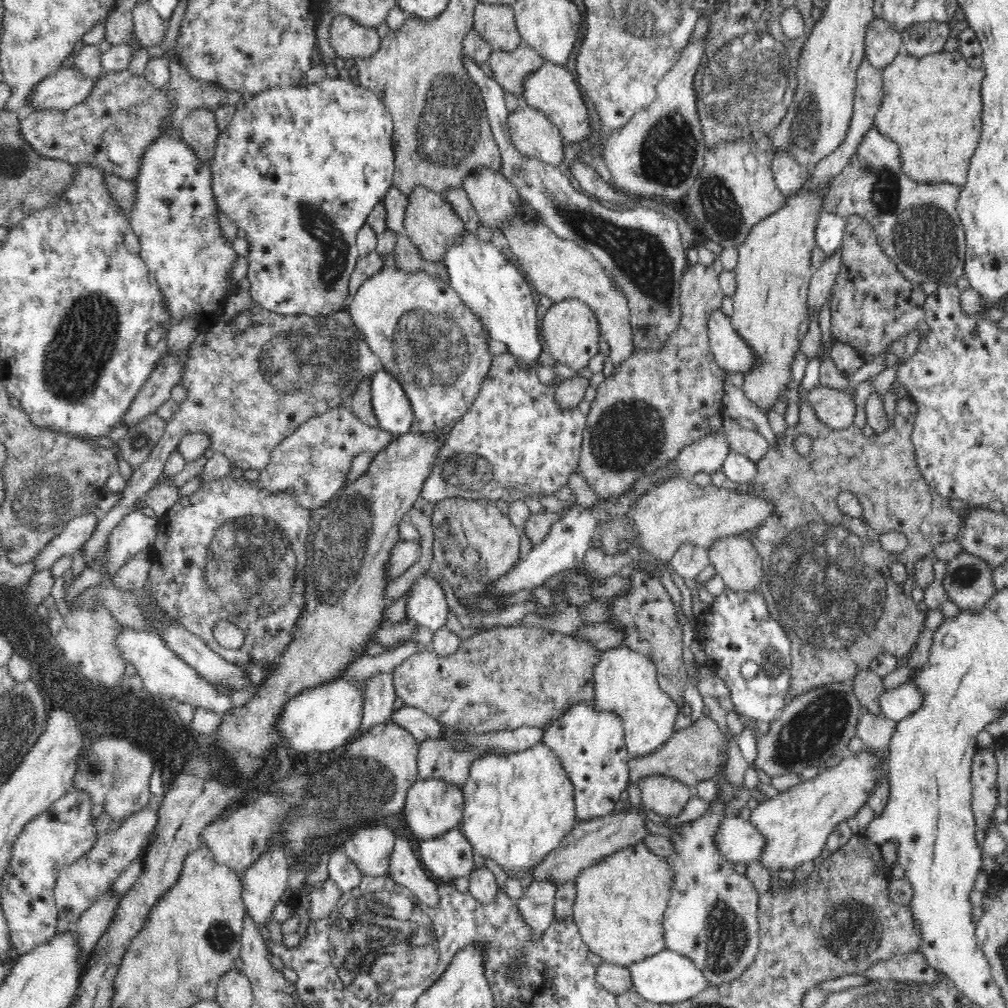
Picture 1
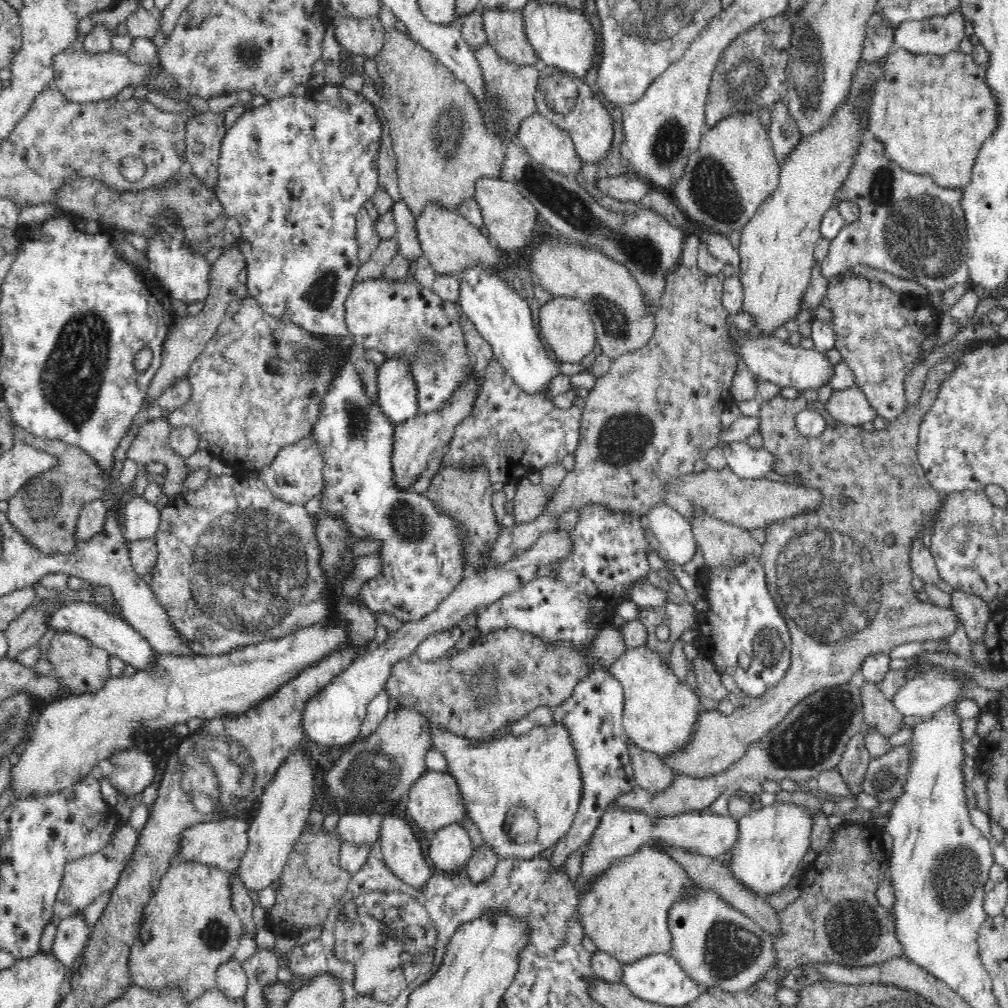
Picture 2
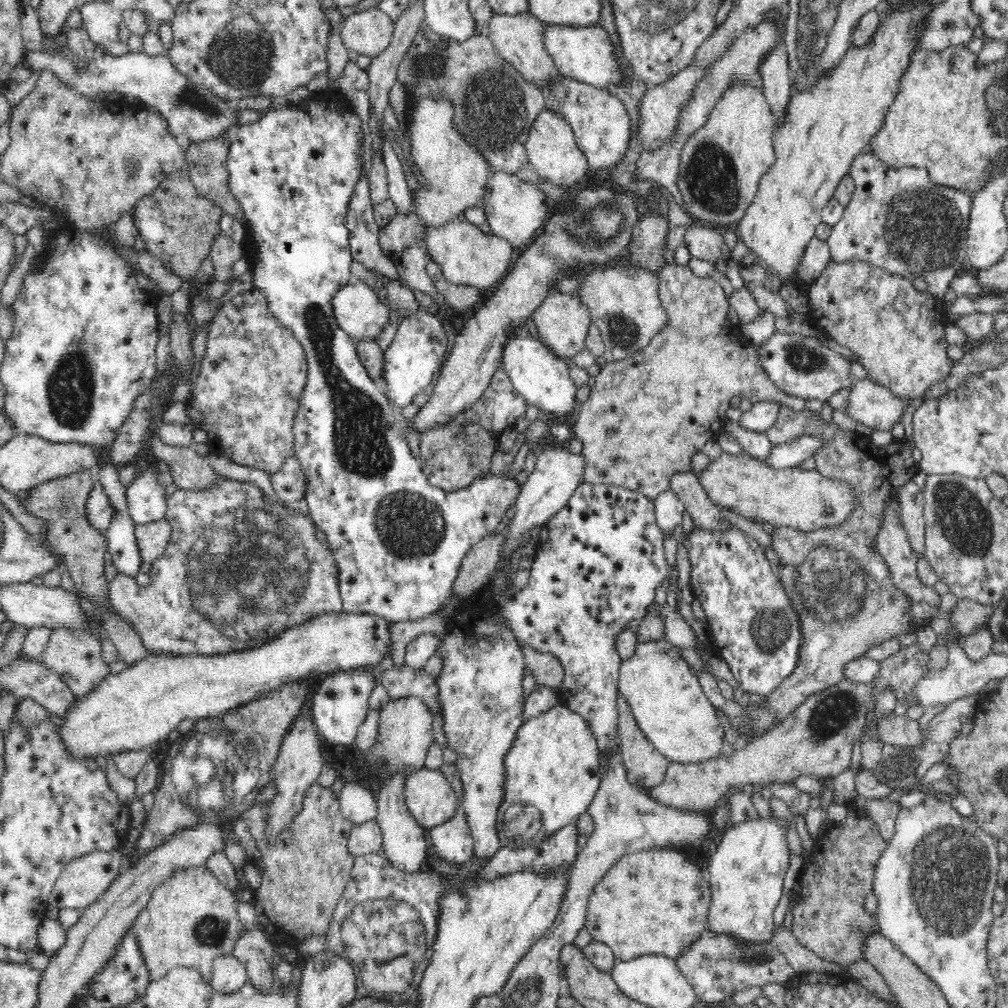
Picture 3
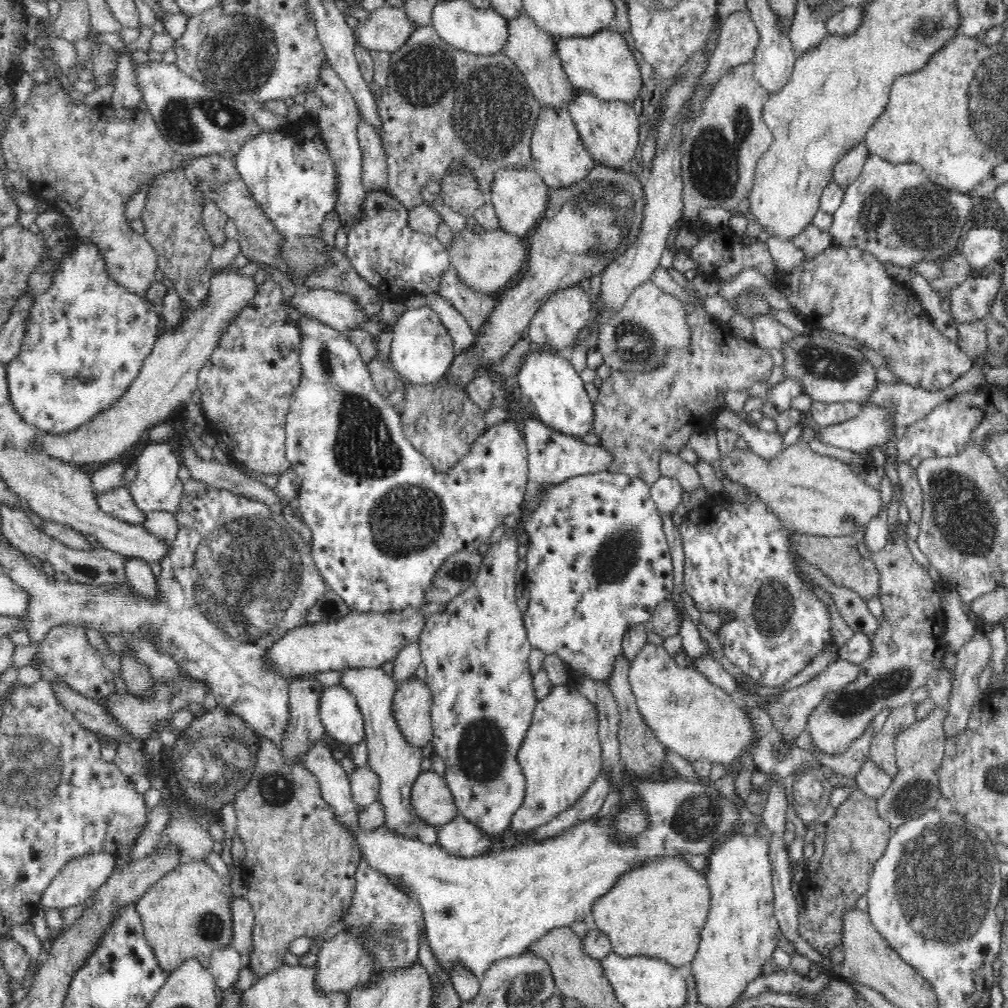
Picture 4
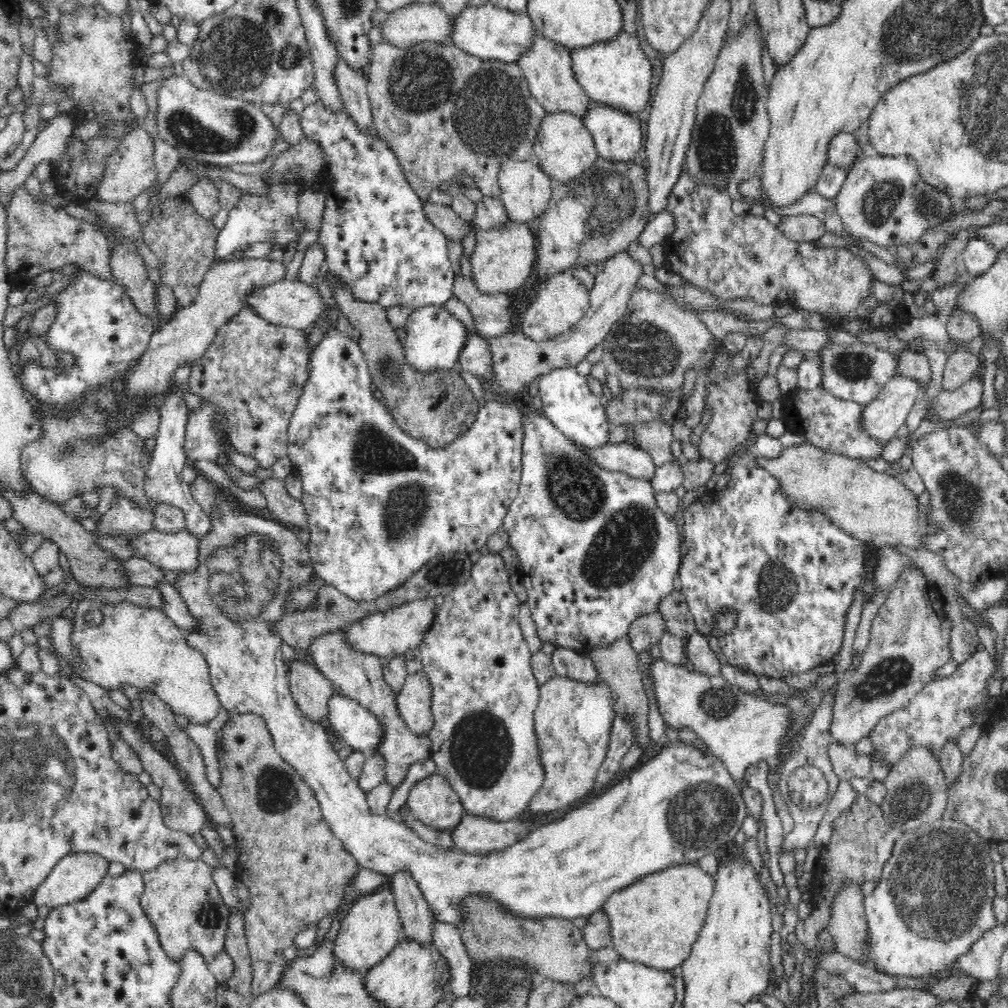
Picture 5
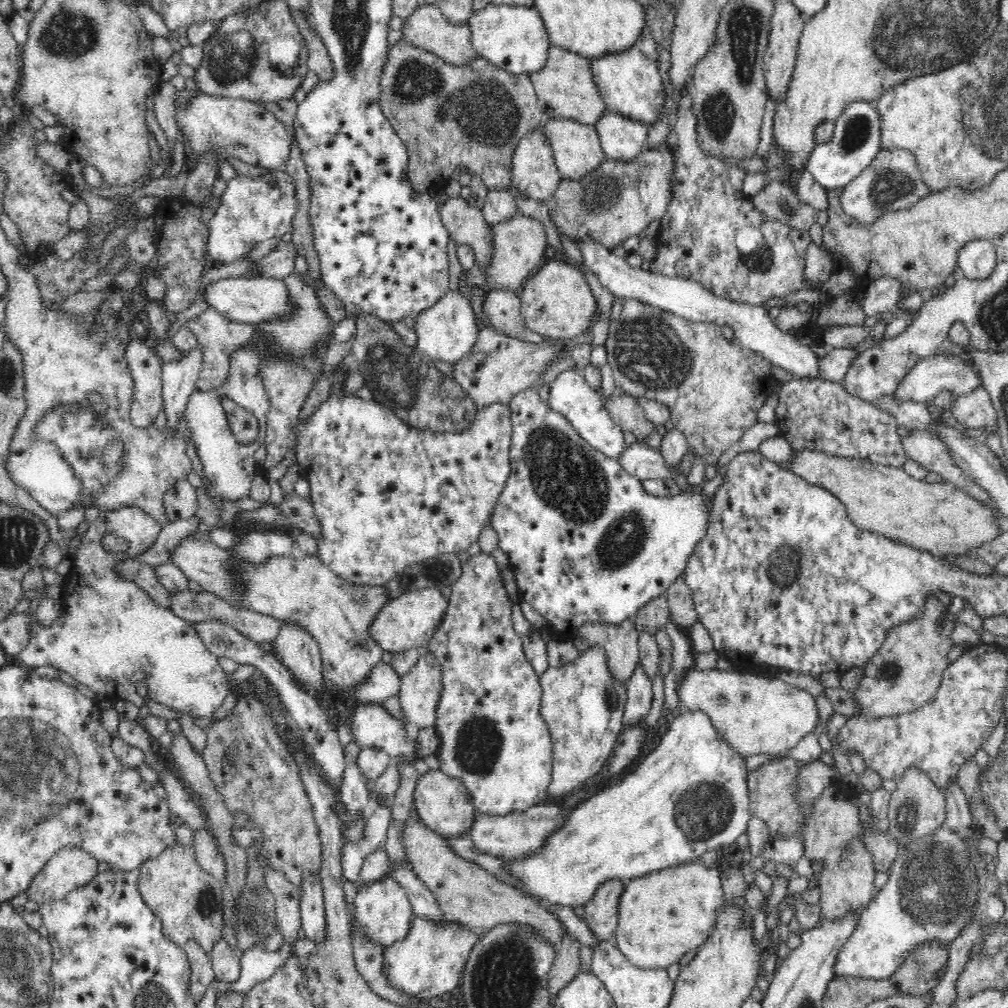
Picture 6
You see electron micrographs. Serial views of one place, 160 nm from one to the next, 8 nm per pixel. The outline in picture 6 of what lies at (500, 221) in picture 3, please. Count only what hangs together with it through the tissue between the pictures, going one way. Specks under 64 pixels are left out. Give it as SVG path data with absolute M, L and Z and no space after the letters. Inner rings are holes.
M543 124L533 127L528 134L524 134L520 140L519 148L515 151L511 164L511 184L508 189L512 193L532 198L532 200L549 200L556 192L557 186L562 180L558 167L554 162L554 153L552 153L552 143L548 143L548 136L544 134Z

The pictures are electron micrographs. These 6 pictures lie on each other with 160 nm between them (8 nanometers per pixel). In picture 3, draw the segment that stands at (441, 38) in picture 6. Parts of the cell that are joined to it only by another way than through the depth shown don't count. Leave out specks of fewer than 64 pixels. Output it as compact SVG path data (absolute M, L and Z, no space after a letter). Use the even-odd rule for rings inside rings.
M371 8L349 15L338 32L346 49L374 58L390 46L394 25L388 14L378 8Z

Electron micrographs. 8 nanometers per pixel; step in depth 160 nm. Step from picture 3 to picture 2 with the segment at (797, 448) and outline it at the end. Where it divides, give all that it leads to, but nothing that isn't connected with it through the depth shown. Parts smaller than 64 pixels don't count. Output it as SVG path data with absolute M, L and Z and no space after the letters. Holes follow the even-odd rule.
M747 441L722 446L727 466L740 478L762 478L775 467L777 458L764 447L752 448Z

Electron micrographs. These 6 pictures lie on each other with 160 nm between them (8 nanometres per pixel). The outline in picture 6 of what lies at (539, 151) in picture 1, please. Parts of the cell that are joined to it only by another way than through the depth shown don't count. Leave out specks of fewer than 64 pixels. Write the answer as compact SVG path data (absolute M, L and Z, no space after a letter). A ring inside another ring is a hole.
M545 119L543 131L548 136L548 143L552 143L553 159L562 179L578 180L590 172L595 173L597 166L606 159L593 125L580 124L572 119Z

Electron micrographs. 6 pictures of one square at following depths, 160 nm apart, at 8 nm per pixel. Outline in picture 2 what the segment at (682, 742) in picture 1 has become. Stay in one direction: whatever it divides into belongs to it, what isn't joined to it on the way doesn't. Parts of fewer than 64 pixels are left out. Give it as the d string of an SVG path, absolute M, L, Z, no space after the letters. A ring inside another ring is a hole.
M962 347L955 355L950 358L942 359L933 368L927 372L925 384L919 399L913 404L908 404L905 409L892 421L889 422L885 429L866 431L861 425L849 425L844 422L832 422L829 412L825 409L825 405L820 401L806 400L800 396L795 399L788 399L782 396L778 396L774 399L760 400L760 416L759 416L759 431L763 436L763 447L769 450L776 458L774 472L785 476L786 482L800 483L802 487L815 487L824 495L824 504L820 510L816 510L814 514L802 514L802 516L796 518L788 518L786 520L780 520L774 522L774 524L768 526L765 536L765 544L762 548L762 555L760 558L760 565L764 568L765 577L767 578L767 585L771 591L772 598L779 607L779 611L783 615L785 622L789 628L791 637L791 663L790 668L786 671L786 674L781 678L780 682L768 689L758 696L758 698L752 698L747 703L740 707L736 712L732 714L722 714L721 712L702 712L700 714L700 722L696 723L695 731L696 738L692 738L692 742L687 742L687 745L683 746L683 749L678 750L676 753L669 754L667 757L662 757L664 763L672 769L673 773L680 772L679 774L690 774L696 776L718 774L722 771L726 771L733 763L738 762L747 748L757 740L765 737L770 730L774 729L779 722L784 720L784 717L801 701L804 700L809 694L815 693L820 689L827 689L836 685L847 683L851 676L854 676L856 672L860 672L860 664L863 660L870 655L878 653L888 653L894 646L900 646L913 642L920 641L936 641L938 639L948 638L954 634L957 629L957 624L960 622L956 613L951 607L936 606L932 602L920 601L916 597L917 592L912 587L912 576L910 565L910 552L912 547L912 540L914 538L922 538L923 530L921 529L921 519L936 517L937 511L940 510L941 499L943 496L935 490L934 487L929 485L929 481L926 478L924 469L917 459L917 440L919 437L919 426L924 414L928 412L928 409L932 407L933 400L937 398L937 394L943 380L948 378L949 372L954 370L954 367L958 364L959 358L965 353L965 347ZM802 410L816 410L819 412L825 420L826 426L815 437L804 437L803 434L798 432L795 425L795 418L798 412ZM888 534L894 535L895 542L892 547L885 544L884 538Z

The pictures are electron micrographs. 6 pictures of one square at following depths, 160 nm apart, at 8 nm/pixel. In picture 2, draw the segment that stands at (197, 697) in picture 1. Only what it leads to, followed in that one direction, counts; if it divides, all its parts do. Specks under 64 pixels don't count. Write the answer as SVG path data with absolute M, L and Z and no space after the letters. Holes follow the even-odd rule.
M61 602L52 610L50 627L57 633L78 634L82 638L100 647L110 656L118 656L120 660L130 664L137 670L145 670L152 662L156 651L125 619L116 618L112 614L88 602Z

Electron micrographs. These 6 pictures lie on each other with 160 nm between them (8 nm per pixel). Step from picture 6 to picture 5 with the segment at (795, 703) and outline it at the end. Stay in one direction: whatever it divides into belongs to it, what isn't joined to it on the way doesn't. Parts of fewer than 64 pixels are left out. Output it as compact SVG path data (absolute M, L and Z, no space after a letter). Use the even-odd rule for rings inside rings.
M662 657L654 659L647 672L665 725L678 731L690 728L696 732L707 749L724 763L739 790L746 771L760 761L775 760L790 724L786 708L776 708L758 696L748 696L721 674L690 672L681 664L667 663Z

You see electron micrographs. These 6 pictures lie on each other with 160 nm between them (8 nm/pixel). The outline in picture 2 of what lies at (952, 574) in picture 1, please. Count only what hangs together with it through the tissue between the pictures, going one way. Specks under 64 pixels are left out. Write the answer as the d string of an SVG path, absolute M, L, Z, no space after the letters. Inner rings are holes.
M955 588L951 593L950 607L964 625L969 640L982 640L993 611L989 604L982 597L972 596L972 593L964 593L962 589Z

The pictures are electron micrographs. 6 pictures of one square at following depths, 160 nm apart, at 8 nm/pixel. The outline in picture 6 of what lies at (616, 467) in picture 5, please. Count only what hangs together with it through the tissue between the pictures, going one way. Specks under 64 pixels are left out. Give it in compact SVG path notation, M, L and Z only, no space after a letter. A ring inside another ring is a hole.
M639 440L627 446L622 457L618 457L617 461L624 470L628 471L628 474L639 478L640 481L675 480L676 475L679 474L678 468L671 468L665 463L660 452Z

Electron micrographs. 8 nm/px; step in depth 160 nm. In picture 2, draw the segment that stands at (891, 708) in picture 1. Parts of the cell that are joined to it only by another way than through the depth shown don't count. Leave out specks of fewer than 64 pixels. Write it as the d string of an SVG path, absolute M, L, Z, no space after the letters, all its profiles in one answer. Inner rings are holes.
M930 669L901 685L892 701L903 716L920 716L924 719L954 701L958 702L961 696L958 678Z

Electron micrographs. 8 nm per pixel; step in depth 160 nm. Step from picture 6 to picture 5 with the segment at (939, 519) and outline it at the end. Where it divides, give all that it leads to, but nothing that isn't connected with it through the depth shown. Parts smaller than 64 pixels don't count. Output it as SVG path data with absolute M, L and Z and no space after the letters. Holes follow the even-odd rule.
M808 443L783 448L780 456L775 459L758 457L756 462L774 478L780 480L780 487L784 488L784 492L787 492L788 499L792 499L792 503L798 503L800 507L810 507L812 511L823 512L844 533L854 538L860 538L878 548L884 547L884 544L888 544L888 547L892 548L896 547L896 544L902 544L902 546L912 549L922 549L920 547L922 536L930 532L930 528L926 524L928 512L924 510L920 514L920 504L916 500L918 497L902 483L898 475L876 472L858 459L820 450L817 446L810 446Z

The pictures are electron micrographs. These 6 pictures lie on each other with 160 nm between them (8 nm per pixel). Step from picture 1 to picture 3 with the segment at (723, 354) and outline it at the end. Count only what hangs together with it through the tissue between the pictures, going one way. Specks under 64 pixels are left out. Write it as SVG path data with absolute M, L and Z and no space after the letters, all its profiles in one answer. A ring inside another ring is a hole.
M777 330L757 348L759 363L768 378L790 396L828 402L834 393L850 389L856 380L850 375L850 362L844 355L832 351L815 337L780 333Z

